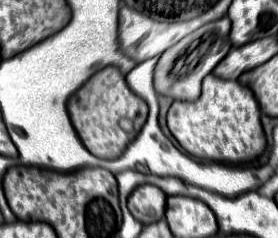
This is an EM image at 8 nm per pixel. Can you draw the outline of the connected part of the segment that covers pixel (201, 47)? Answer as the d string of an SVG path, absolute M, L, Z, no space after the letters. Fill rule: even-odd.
M224 16L220 20L208 22L206 26L198 28L196 32L182 38L172 48L168 48L156 64L156 90L158 90L158 94L170 96L174 100L196 100L200 96L202 78L208 76L214 70L214 66L232 48L228 34L230 34L230 20Z

